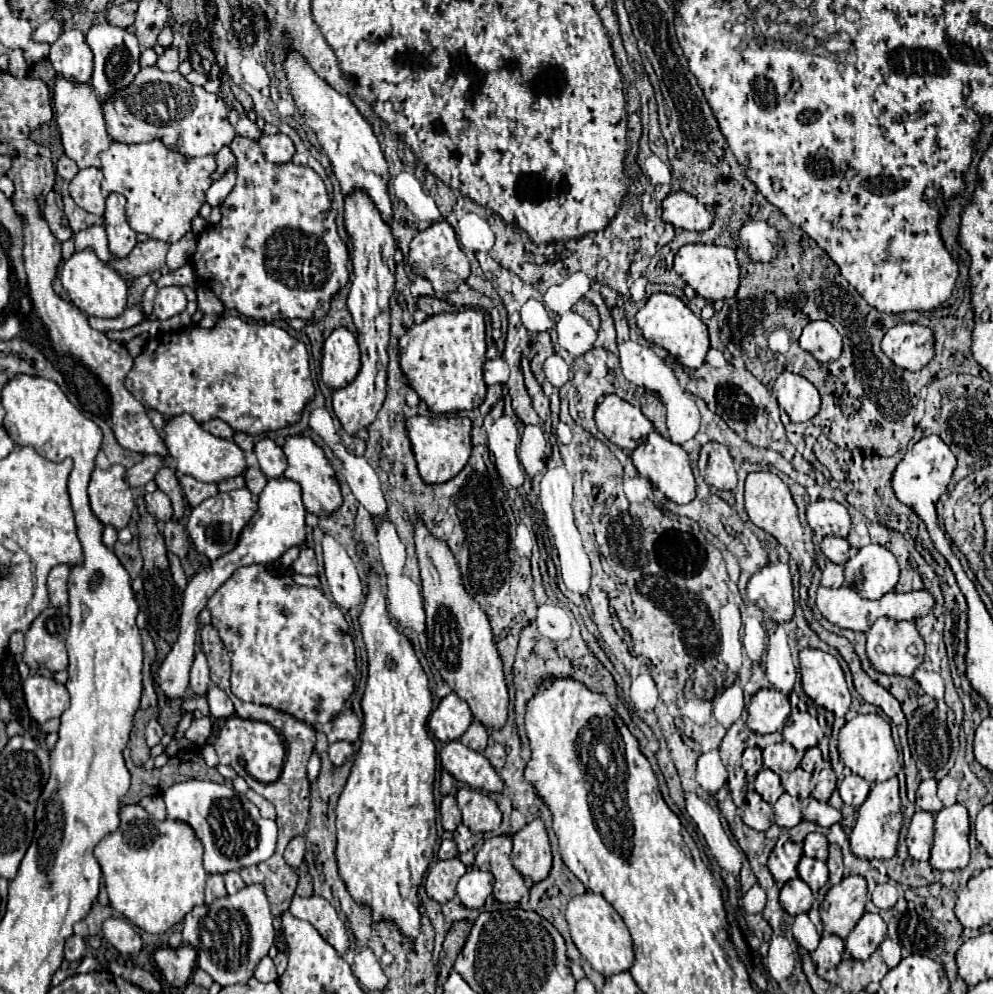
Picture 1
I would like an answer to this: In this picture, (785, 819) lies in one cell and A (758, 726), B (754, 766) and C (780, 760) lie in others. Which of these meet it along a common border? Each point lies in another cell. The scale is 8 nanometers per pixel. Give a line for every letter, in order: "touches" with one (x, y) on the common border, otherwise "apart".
A: apart
B: apart
C: apart

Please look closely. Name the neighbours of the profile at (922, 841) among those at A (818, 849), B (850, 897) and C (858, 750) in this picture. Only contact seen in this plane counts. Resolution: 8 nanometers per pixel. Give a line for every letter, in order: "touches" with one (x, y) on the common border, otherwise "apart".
A: apart
B: apart
C: apart

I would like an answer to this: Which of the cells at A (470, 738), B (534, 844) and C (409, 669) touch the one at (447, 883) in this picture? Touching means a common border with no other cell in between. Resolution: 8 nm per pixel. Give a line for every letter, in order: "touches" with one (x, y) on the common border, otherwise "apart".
A: apart
B: apart
C: touches (426, 871)

